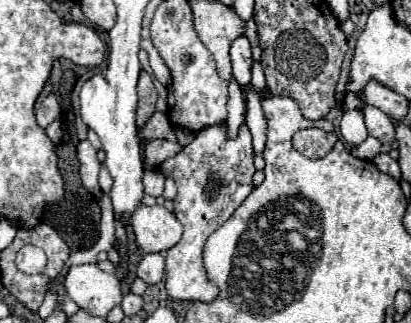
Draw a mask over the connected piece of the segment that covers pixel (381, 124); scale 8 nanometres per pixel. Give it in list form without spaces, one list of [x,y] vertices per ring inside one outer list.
[[[365,106],[363,114],[365,114],[367,130],[373,138],[377,138],[379,142],[389,142],[389,144],[395,140],[395,122],[387,114],[383,114],[375,106]]]

